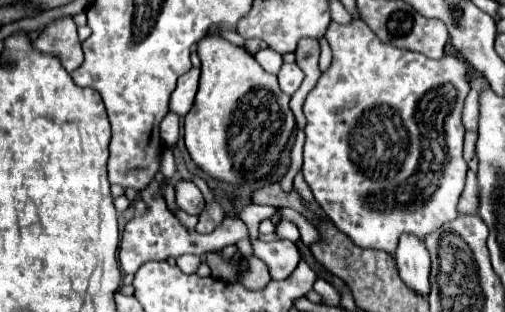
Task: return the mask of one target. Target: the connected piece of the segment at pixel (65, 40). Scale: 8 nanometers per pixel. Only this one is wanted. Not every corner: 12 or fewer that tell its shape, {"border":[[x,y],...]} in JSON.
{"border":[[73,17],[51,21],[33,41],[71,73],[83,63]]}

